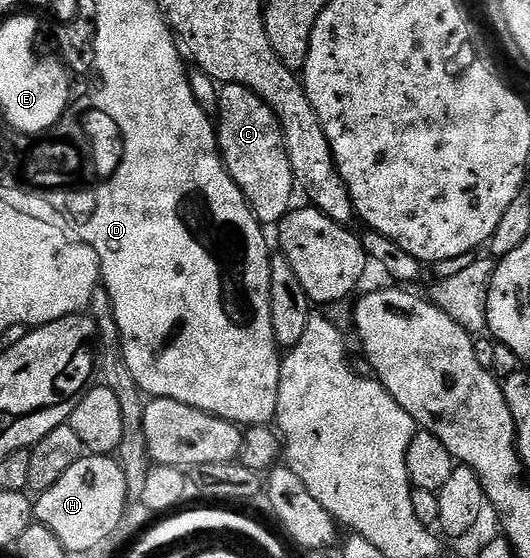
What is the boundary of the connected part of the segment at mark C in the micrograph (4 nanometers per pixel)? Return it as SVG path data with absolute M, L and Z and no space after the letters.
M226 83L219 91L215 130L221 160L235 185L239 185L247 197L255 217L263 225L280 224L294 206L295 184L291 161L281 136L281 125L273 110L251 89L238 83Z

